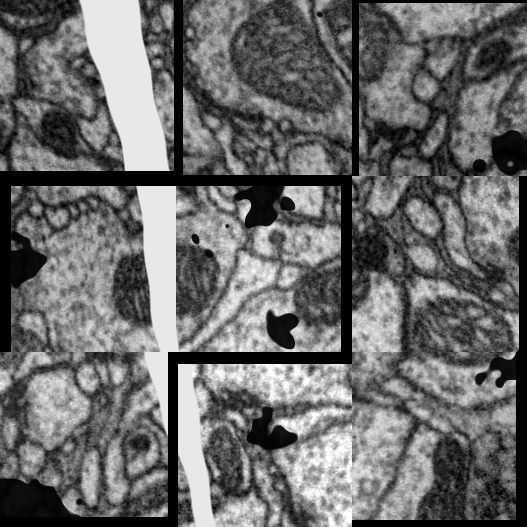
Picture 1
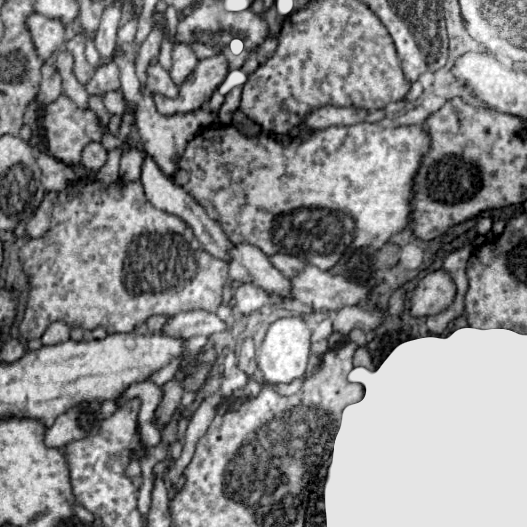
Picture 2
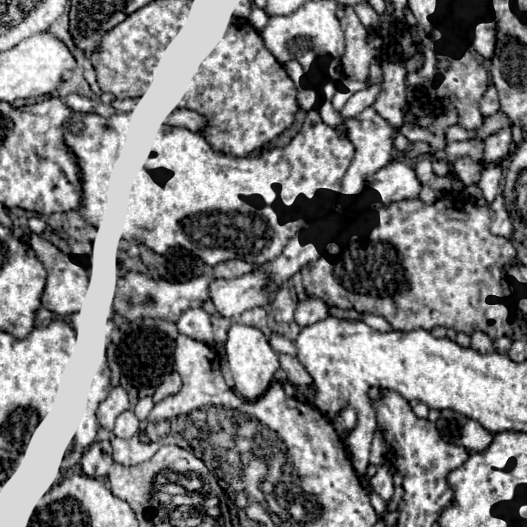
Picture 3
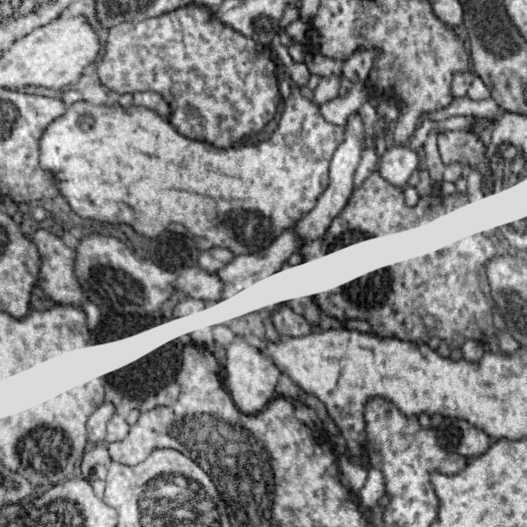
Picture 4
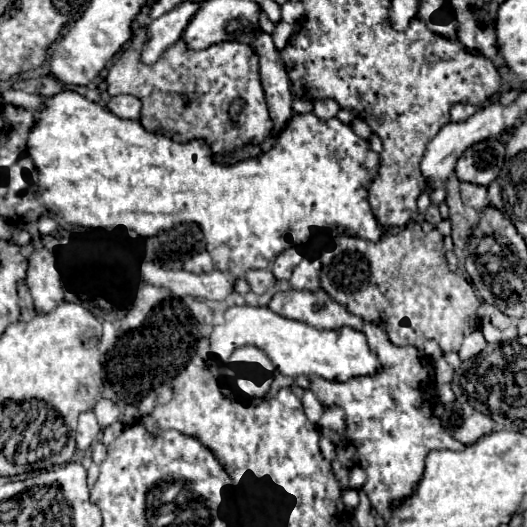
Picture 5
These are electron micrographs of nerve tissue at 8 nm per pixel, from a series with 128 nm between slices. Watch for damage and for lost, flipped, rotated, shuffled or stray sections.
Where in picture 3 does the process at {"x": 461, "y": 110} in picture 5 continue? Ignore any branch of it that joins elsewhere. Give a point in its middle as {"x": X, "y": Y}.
{"x": 490, "y": 104}

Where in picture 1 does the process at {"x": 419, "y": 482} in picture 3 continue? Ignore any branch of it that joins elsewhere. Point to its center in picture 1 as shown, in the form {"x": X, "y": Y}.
{"x": 48, "y": 78}

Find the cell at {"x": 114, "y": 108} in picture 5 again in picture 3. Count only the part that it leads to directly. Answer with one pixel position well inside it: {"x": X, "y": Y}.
{"x": 190, "y": 119}

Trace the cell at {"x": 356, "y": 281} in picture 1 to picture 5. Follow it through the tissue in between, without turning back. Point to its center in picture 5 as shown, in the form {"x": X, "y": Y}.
{"x": 96, "y": 170}

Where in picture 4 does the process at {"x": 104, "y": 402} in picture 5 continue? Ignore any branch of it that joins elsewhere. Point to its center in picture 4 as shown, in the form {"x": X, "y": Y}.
{"x": 118, "y": 428}

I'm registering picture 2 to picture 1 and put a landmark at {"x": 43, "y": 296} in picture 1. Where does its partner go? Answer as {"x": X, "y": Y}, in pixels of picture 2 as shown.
{"x": 42, "y": 254}

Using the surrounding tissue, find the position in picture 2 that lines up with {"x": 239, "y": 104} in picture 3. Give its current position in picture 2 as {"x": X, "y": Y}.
{"x": 301, "y": 98}

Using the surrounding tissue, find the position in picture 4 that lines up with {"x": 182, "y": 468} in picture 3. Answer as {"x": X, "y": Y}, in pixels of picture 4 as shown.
{"x": 178, "y": 471}

